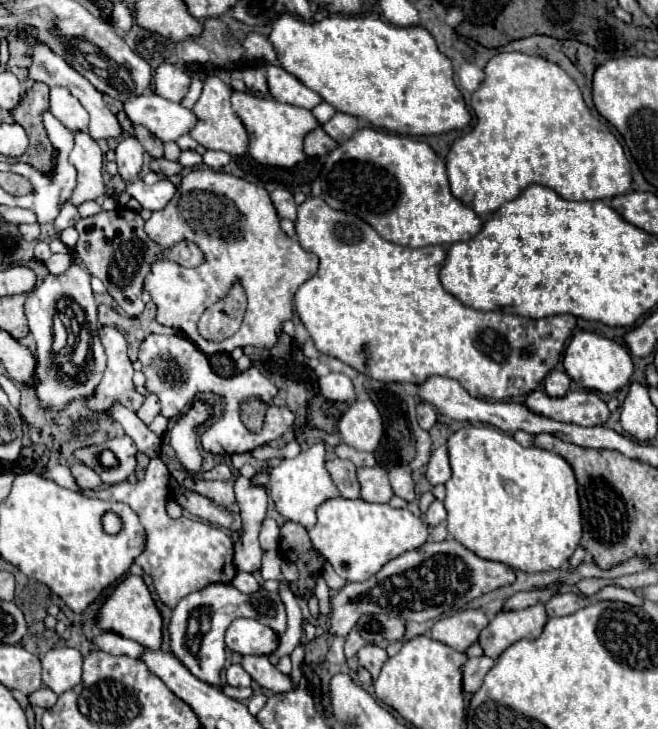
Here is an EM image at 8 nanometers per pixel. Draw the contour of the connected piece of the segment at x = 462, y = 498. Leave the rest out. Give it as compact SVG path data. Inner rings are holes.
M462 427L448 439L448 457L452 477L446 481L444 507L448 511L448 533L464 547L480 555L506 563L526 573L554 571L566 565L582 537L582 517L572 467L556 453L540 447L522 447L494 427Z

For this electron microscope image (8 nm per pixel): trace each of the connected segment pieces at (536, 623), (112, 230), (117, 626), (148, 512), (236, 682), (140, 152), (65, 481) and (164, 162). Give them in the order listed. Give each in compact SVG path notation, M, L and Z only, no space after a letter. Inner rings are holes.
M542 603L522 611L498 613L480 633L478 643L486 657L496 659L512 643L518 643L520 639L536 639L542 633L544 625L546 611Z
M118 207L114 211L102 211L98 215L80 219L74 227L80 235L74 247L74 253L82 259L88 271L106 285L112 299L130 317L136 317L144 311L144 303L140 299L142 283L144 283L146 273L150 271L150 265L156 259L172 259L184 267L198 267L200 263L204 263L204 253L200 251L200 247L196 247L196 243L190 243L190 241L180 241L172 249L160 249L144 233L144 221L132 209Z
M128 575L124 581L120 581L114 591L108 595L108 599L102 603L96 615L96 625L102 631L112 631L118 633L126 639L132 639L148 649L160 649L162 643L162 617L154 607L154 601L148 593L148 587L144 585L142 577Z
M154 457L146 469L146 475L142 481L124 481L116 483L106 489L98 491L82 491L88 497L102 497L106 501L122 501L130 505L130 509L138 515L140 523L146 529L146 549L138 555L134 561L144 569L146 575L152 577L154 589L160 597L160 601L168 607L174 607L182 597L200 591L202 587L210 583L230 583L236 575L236 567L232 561L234 545L232 539L218 527L206 525L204 521L192 521L186 517L172 519L164 511L164 493L162 489L168 489L168 467L160 461L160 457Z
M230 665L226 669L226 683L232 687L250 687L252 679L250 675L242 669L242 665Z
M128 135L118 143L116 165L118 165L118 175L122 177L122 181L132 181L140 177L142 157L144 157L144 147L134 137Z
M56 465L56 467L48 469L44 475L46 475L48 479L56 481L60 487L66 487L66 489L72 489L72 491L80 491L76 479L68 473L68 467L64 467L64 465Z
M162 157L162 159L152 159L150 169L152 169L154 173L164 175L164 177L172 177L172 175L178 175L178 173L182 171L180 163L176 163L176 161L168 161L168 159L164 159L164 157Z

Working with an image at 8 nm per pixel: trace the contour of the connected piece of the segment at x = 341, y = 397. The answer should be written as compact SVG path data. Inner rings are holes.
M330 373L326 377L320 377L318 385L320 385L320 395L330 401L352 401L354 399L352 381L342 373Z

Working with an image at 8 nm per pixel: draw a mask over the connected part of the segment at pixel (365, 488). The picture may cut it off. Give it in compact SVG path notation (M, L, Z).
M362 467L358 469L360 499L368 503L388 503L392 493L388 473L382 467Z

